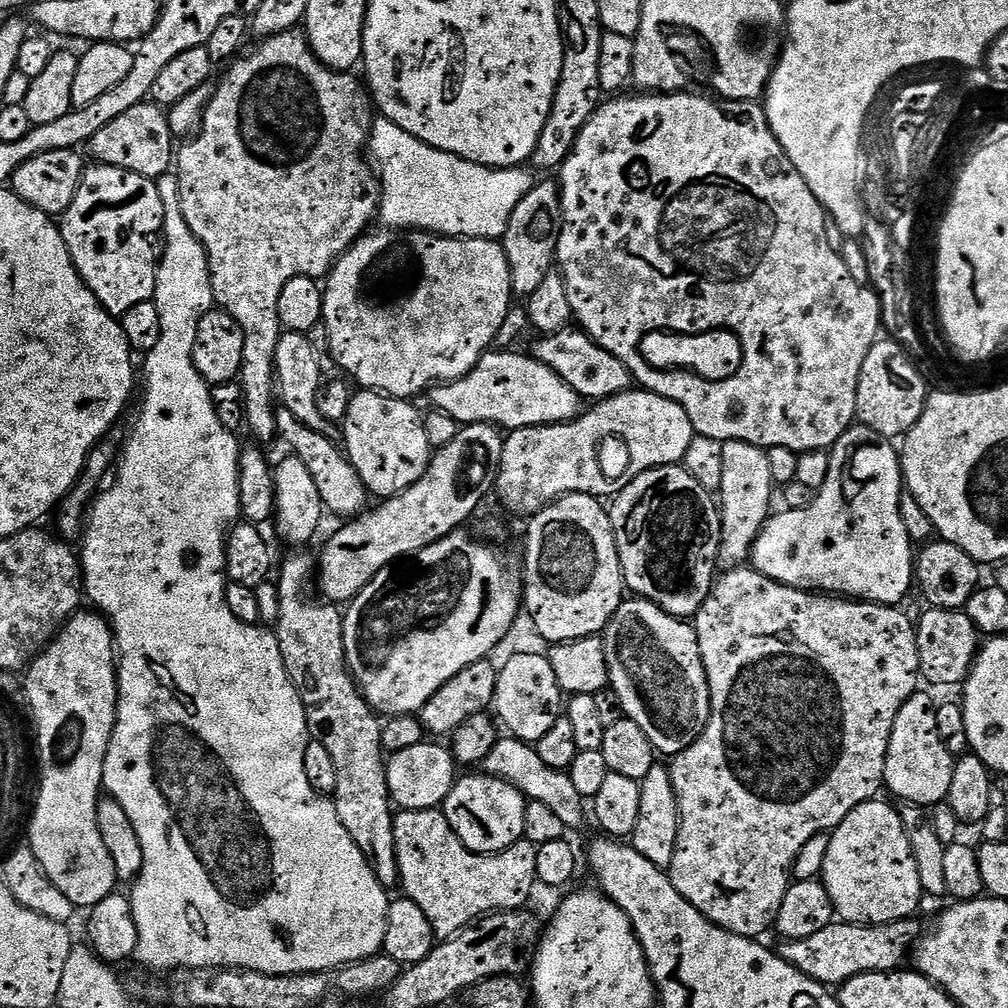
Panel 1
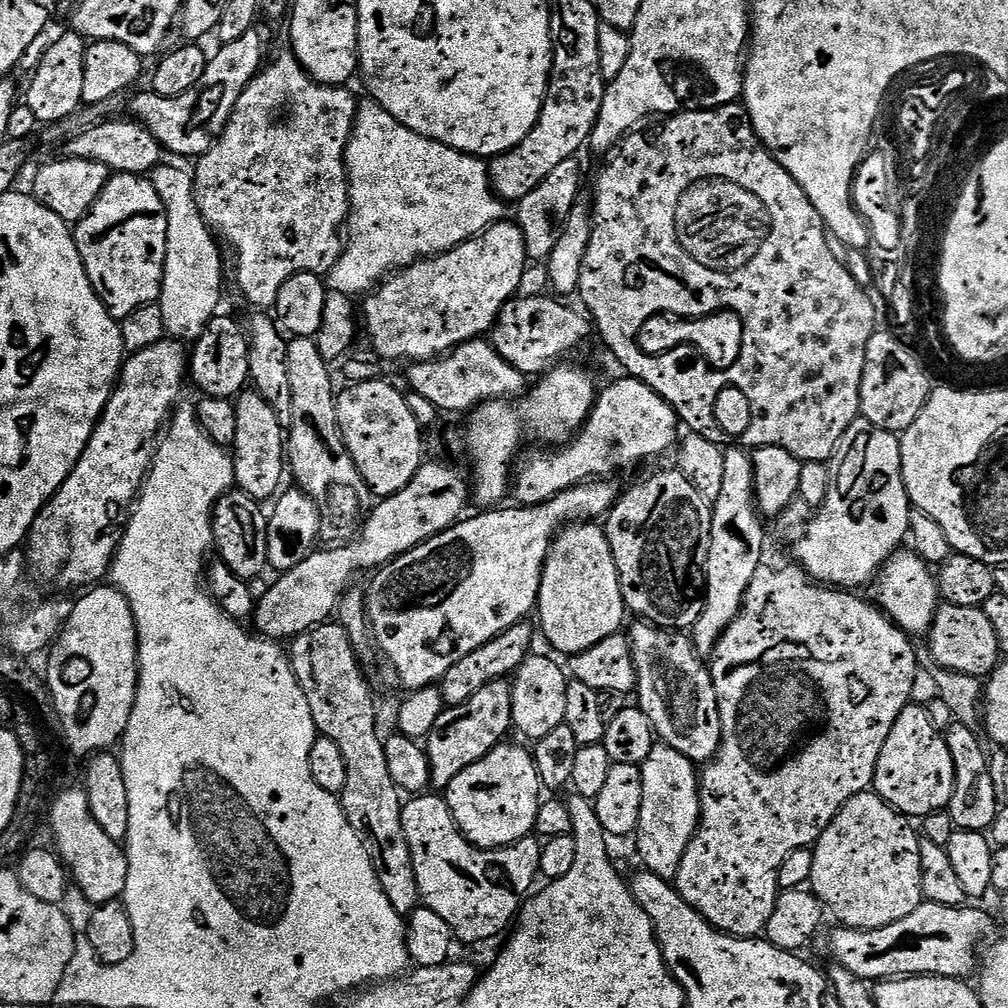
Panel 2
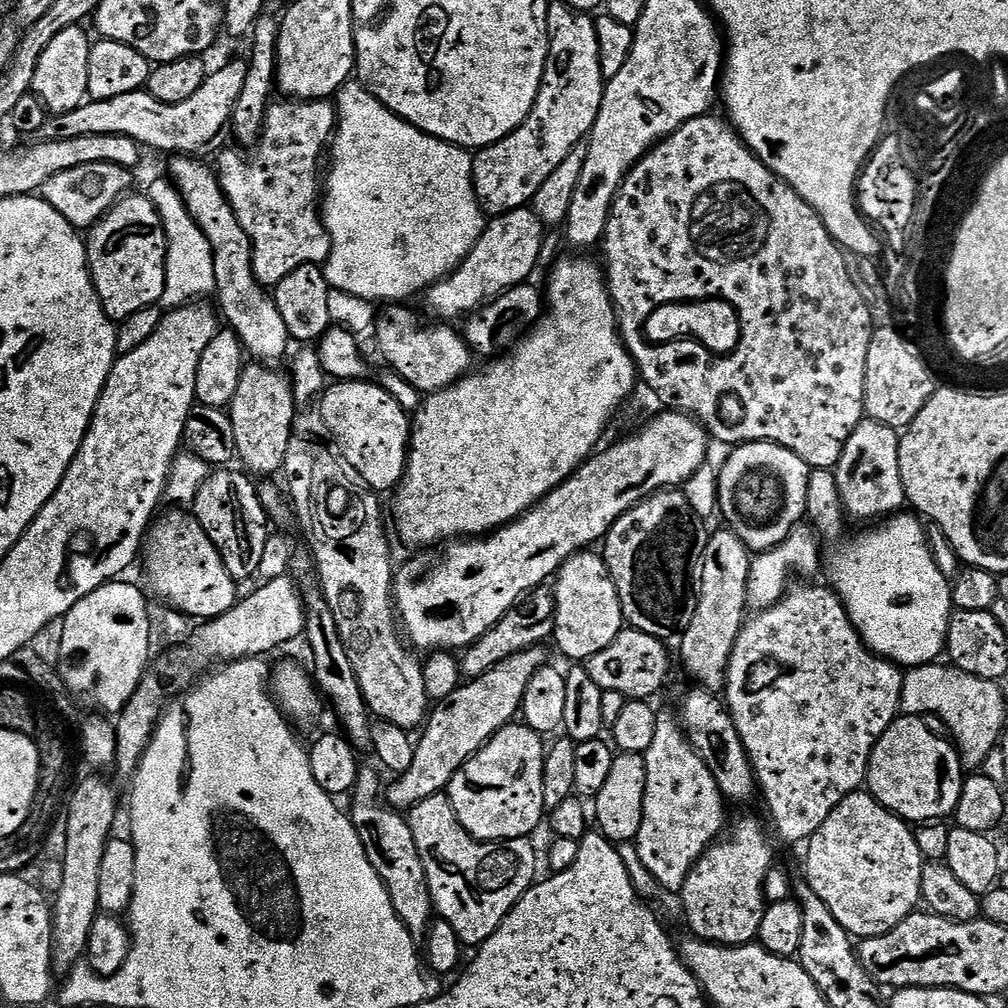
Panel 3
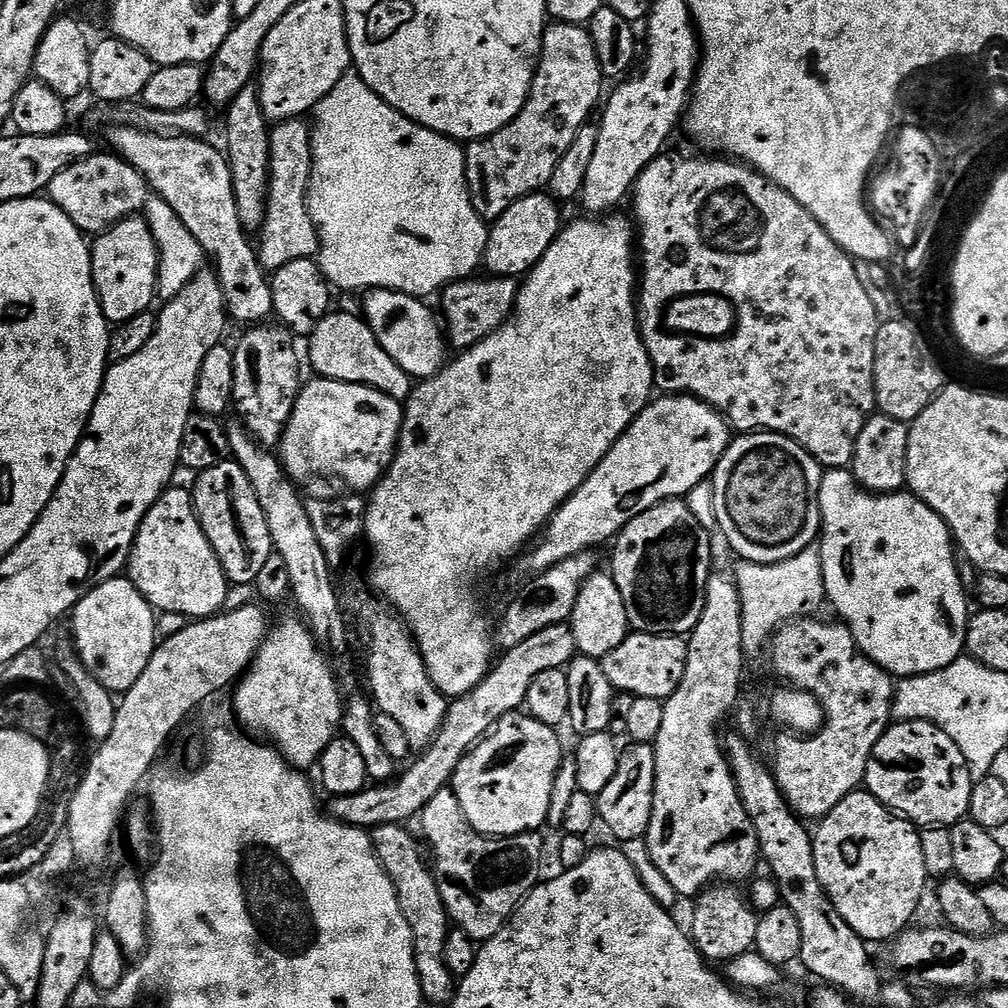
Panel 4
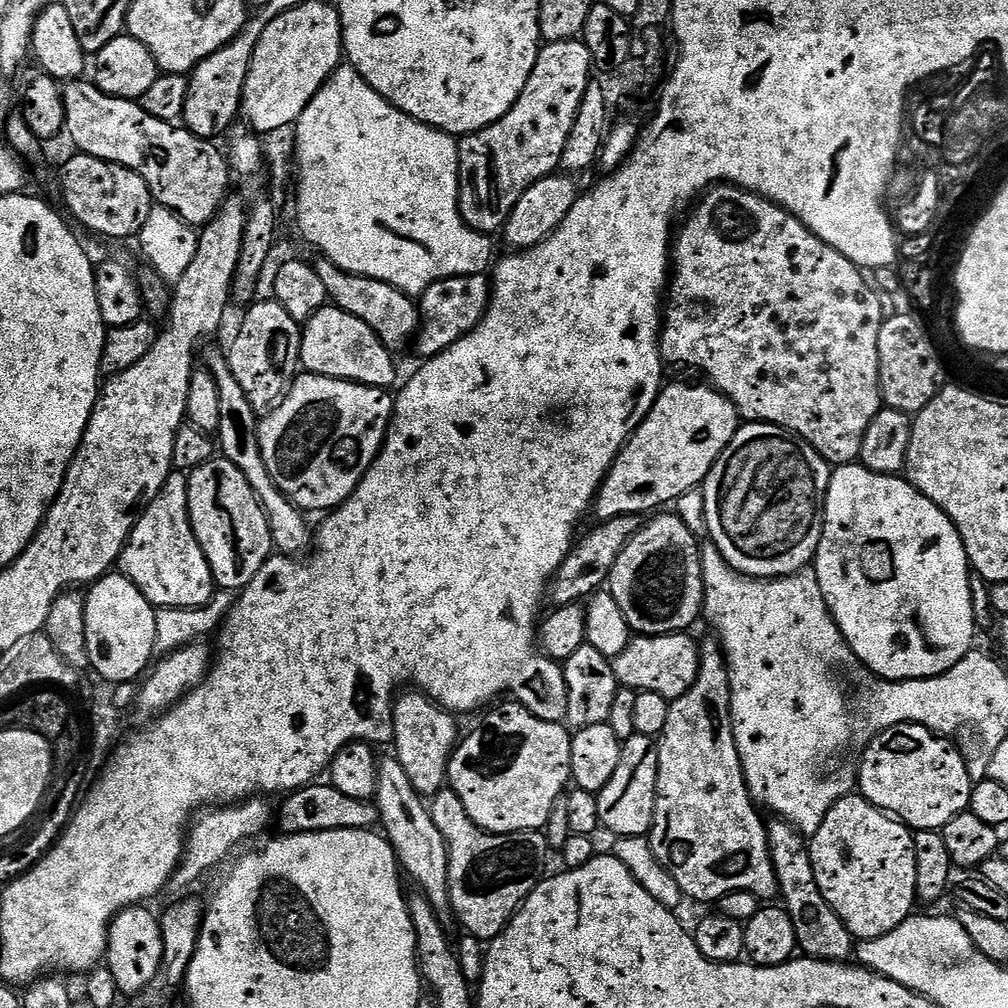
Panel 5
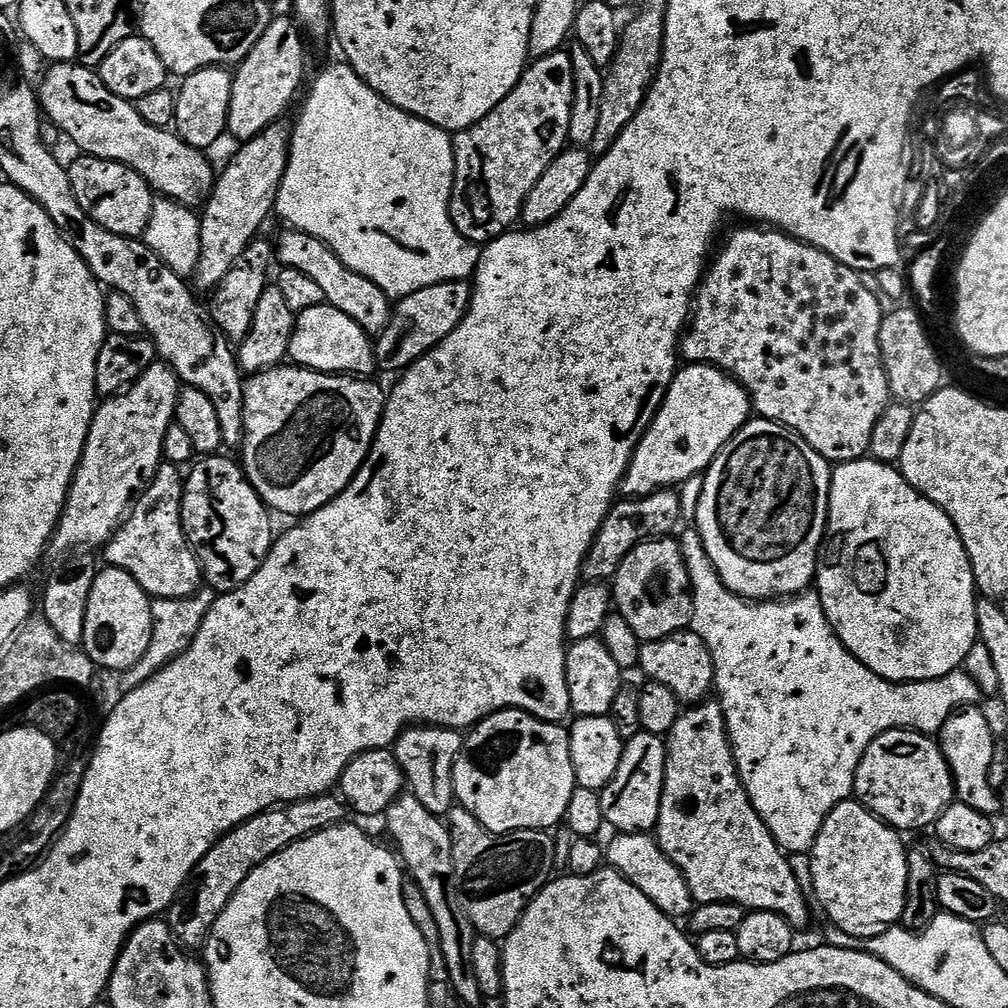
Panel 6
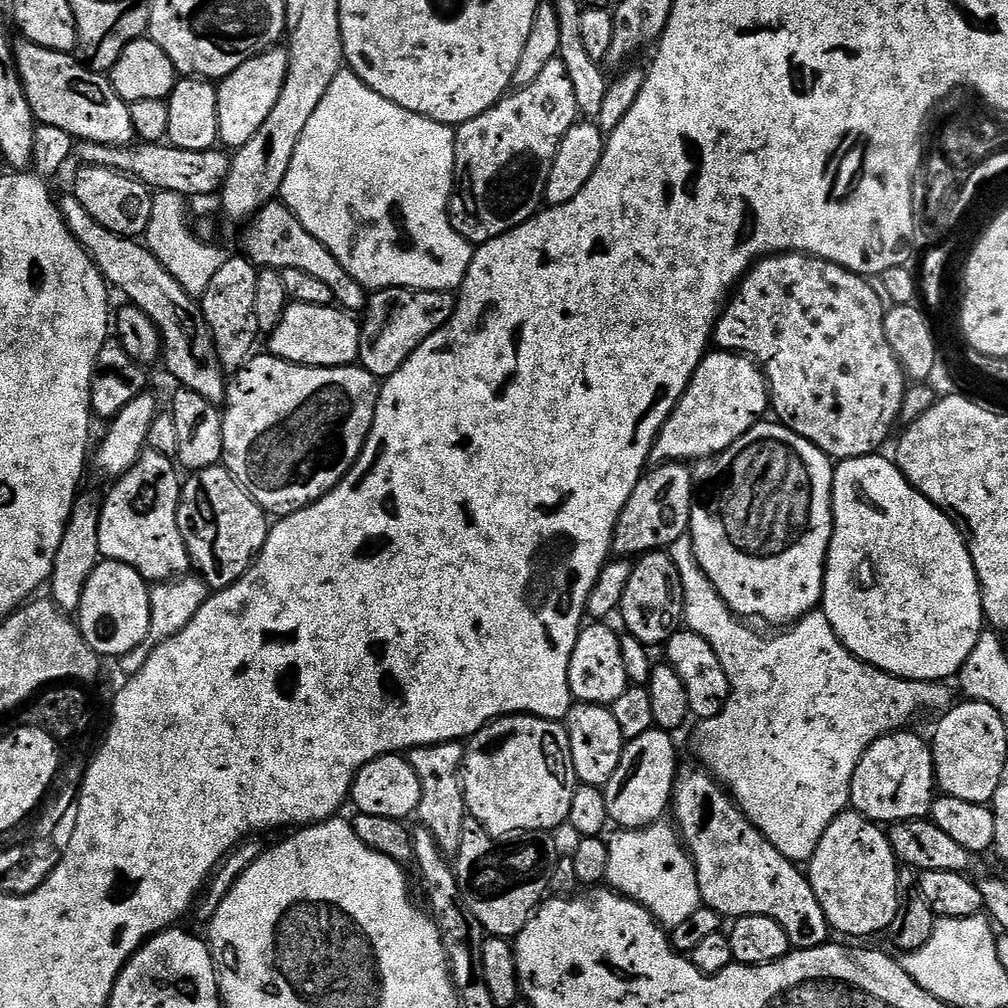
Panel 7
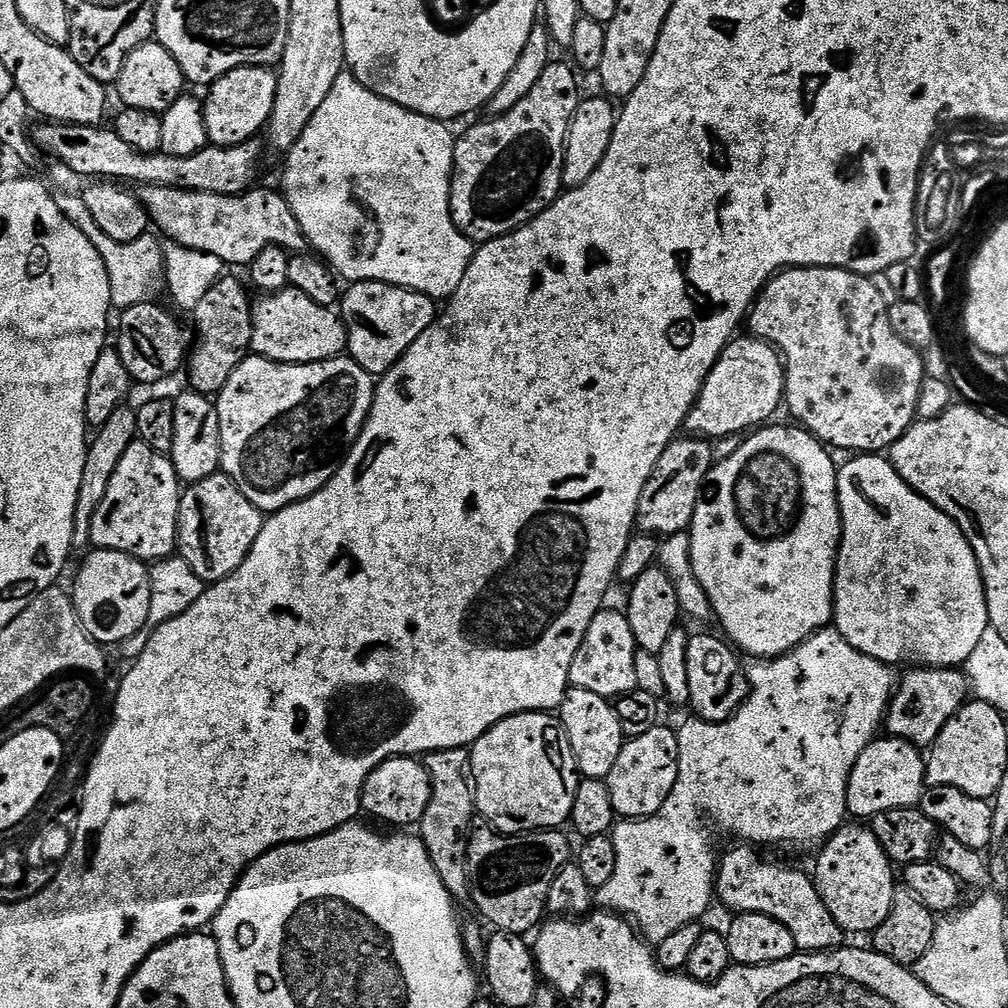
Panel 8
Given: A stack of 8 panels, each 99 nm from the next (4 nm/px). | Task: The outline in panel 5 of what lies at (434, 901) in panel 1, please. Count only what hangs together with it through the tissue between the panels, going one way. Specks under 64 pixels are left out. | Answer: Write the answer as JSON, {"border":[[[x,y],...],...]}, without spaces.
{"border":[[[445,786],[437,796],[431,797],[430,807],[434,826],[442,832],[442,838],[448,840],[448,862],[450,864],[450,902],[455,919],[460,919],[463,931],[476,936],[481,942],[492,941],[507,924],[512,921],[521,904],[528,897],[545,875],[544,863],[548,860],[550,849],[548,837],[543,831],[505,832],[497,834],[486,832],[475,824],[466,814],[466,806],[462,806],[462,798]]]}

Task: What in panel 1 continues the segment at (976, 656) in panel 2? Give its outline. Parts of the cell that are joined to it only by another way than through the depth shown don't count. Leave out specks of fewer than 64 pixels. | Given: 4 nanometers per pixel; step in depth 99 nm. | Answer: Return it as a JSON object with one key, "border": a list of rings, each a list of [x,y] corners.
{"border":[[[928,608],[916,622],[919,675],[934,686],[959,687],[967,680],[968,672],[980,649],[980,633],[970,621],[967,611],[948,611]]]}

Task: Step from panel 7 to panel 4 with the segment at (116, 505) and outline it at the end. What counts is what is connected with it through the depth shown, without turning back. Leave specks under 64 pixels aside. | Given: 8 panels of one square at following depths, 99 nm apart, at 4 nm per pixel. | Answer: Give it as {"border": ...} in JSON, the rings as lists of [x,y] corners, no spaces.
{"border":[[[176,487],[165,488],[141,522],[126,576],[157,613],[214,616],[223,609],[230,585],[196,516],[191,491]]]}

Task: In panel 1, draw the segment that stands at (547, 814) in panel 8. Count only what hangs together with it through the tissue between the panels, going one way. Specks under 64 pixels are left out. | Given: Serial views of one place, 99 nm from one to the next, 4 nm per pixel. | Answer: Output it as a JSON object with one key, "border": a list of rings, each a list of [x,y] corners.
{"border":[[[479,775],[459,777],[444,799],[442,811],[454,834],[471,852],[499,854],[524,839],[528,800],[501,776]]]}

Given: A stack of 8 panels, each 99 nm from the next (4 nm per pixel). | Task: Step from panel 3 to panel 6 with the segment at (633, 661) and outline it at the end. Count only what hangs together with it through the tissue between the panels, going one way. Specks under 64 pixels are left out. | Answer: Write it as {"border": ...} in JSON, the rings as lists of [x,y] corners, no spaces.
{"border":[[[691,630],[675,632],[664,640],[649,640],[640,645],[639,671],[648,675],[653,684],[661,684],[670,690],[680,700],[681,705],[695,706],[709,699],[708,691],[713,691],[716,683],[716,667],[710,658],[710,650],[702,638]]]}

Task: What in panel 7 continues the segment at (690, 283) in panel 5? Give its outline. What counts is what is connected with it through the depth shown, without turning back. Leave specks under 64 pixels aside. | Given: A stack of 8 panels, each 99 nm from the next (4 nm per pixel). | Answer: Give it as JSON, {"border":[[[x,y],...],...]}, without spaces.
{"border":[[[777,254],[767,257],[759,262],[753,263],[748,269],[744,279],[733,291],[730,299],[725,303],[719,320],[716,321],[714,333],[714,344],[717,349],[726,352],[739,352],[760,365],[765,380],[768,381],[770,389],[770,400],[774,405],[779,419],[790,430],[794,430],[802,438],[806,438],[814,446],[818,446],[833,461],[839,462],[858,458],[859,456],[870,456],[881,451],[880,448],[888,440],[892,427],[897,427],[904,401],[904,390],[906,377],[904,367],[898,362],[890,342],[886,338],[884,329],[884,308],[878,300],[874,291],[870,290],[867,279],[857,276],[854,272],[847,272],[845,268],[839,268],[837,264],[831,264],[829,260],[818,260],[814,256],[803,254]]]}

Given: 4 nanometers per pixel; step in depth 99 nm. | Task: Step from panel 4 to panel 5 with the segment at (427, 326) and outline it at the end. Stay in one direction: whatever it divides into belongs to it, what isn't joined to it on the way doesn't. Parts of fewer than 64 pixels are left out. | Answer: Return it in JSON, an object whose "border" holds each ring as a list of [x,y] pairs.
{"border":[[[320,258],[315,261],[314,267],[318,278],[326,286],[331,303],[337,308],[354,314],[354,318],[362,318],[374,334],[390,350],[397,350],[403,344],[411,345],[416,335],[416,329],[420,326],[420,310],[417,301],[407,296],[402,290],[390,286],[386,282],[378,282],[374,278],[355,276],[349,272],[343,272],[334,262]]]}

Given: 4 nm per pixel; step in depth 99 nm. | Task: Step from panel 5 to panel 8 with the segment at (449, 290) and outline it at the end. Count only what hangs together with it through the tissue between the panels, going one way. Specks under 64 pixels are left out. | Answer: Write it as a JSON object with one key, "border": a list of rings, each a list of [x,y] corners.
{"border":[[[358,280],[343,289],[338,315],[348,335],[347,355],[373,377],[379,378],[389,372],[409,346],[435,322],[438,304],[426,294],[411,292],[409,288]]]}

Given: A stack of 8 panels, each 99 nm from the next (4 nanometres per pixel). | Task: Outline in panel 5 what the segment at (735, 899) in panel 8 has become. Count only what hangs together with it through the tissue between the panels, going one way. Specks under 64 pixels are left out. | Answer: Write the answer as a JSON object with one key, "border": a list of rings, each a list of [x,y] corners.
{"border":[[[709,638],[709,640],[701,641],[698,678],[695,680],[694,686],[692,686],[686,694],[682,694],[682,698],[678,698],[669,703],[669,717],[666,718],[665,728],[660,732],[656,749],[658,750],[656,805],[654,806],[652,830],[646,837],[648,844],[652,847],[654,858],[658,858],[658,862],[671,874],[674,878],[674,882],[678,882],[681,893],[683,893],[687,899],[689,896],[692,900],[712,900],[712,902],[718,902],[727,892],[746,890],[760,897],[761,901],[771,901],[768,899],[770,899],[771,896],[775,897],[778,889],[776,887],[774,866],[772,865],[772,859],[768,853],[768,830],[765,821],[763,819],[760,821],[759,814],[761,815],[761,813],[758,811],[757,805],[752,799],[752,795],[748,793],[747,782],[744,781],[744,767],[740,761],[740,755],[736,749],[734,734],[732,733],[732,695],[730,694],[727,660],[724,657],[723,648],[720,647],[718,640]]]}

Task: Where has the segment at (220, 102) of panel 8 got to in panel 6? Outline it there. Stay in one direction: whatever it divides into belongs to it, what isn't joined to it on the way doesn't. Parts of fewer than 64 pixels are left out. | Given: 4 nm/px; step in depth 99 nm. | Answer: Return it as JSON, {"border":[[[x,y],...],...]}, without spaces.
{"border":[[[273,19],[272,25],[258,38],[258,46],[246,54],[244,61],[235,69],[232,77],[232,93],[230,94],[230,114],[228,115],[228,132],[237,136],[237,141],[253,140],[258,133],[266,130],[281,119],[280,115],[292,104],[292,99],[305,87],[304,71],[308,68],[308,52],[304,49],[305,33],[295,19]]]}

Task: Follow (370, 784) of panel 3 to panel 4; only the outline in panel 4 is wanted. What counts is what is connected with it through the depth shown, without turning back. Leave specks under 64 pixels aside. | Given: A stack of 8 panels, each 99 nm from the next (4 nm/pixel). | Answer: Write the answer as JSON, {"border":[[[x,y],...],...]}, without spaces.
{"border":[[[383,824],[371,829],[372,850],[394,886],[398,906],[412,931],[414,962],[423,999],[427,1003],[429,1000],[432,1004],[447,1006],[455,996],[458,987],[457,977],[452,975],[452,971],[448,969],[444,961],[446,938],[450,931],[450,917],[442,902],[442,894],[438,890],[433,869],[425,853],[424,856],[420,853],[415,838],[406,829],[404,824]]]}

